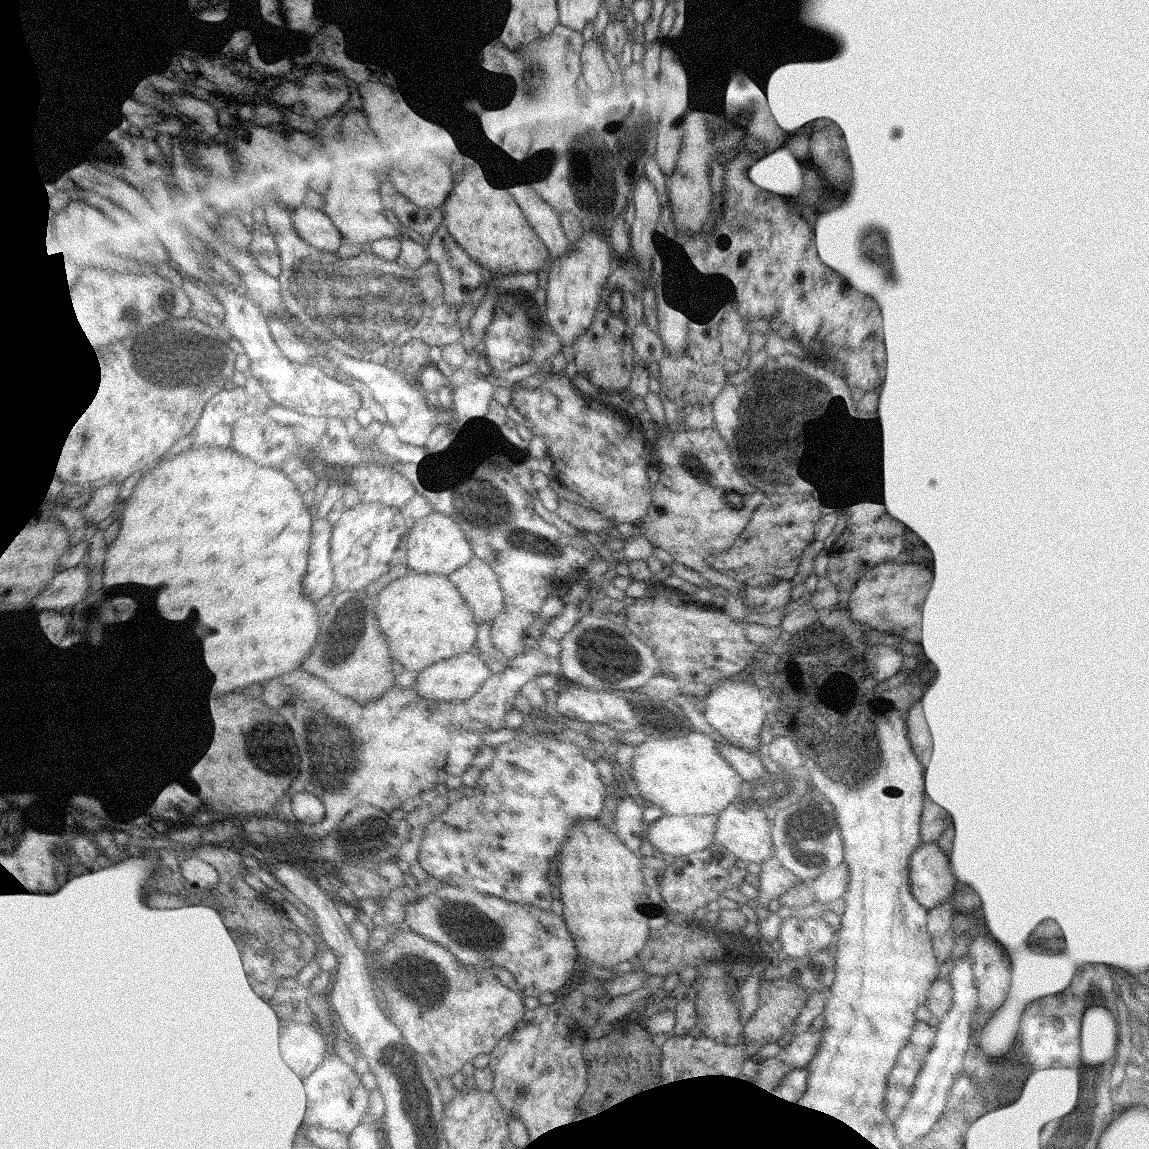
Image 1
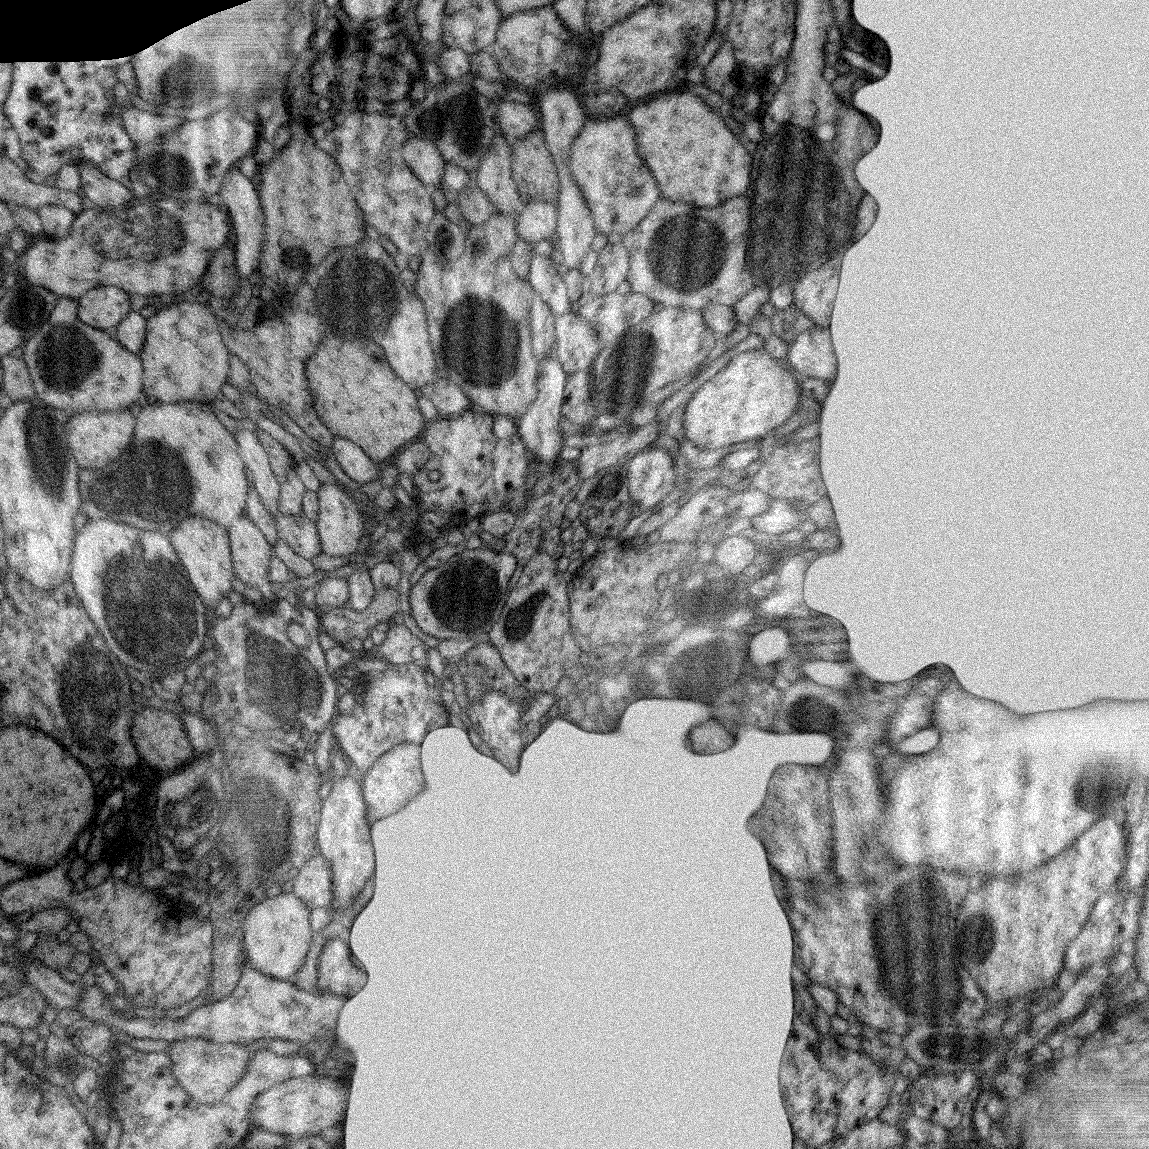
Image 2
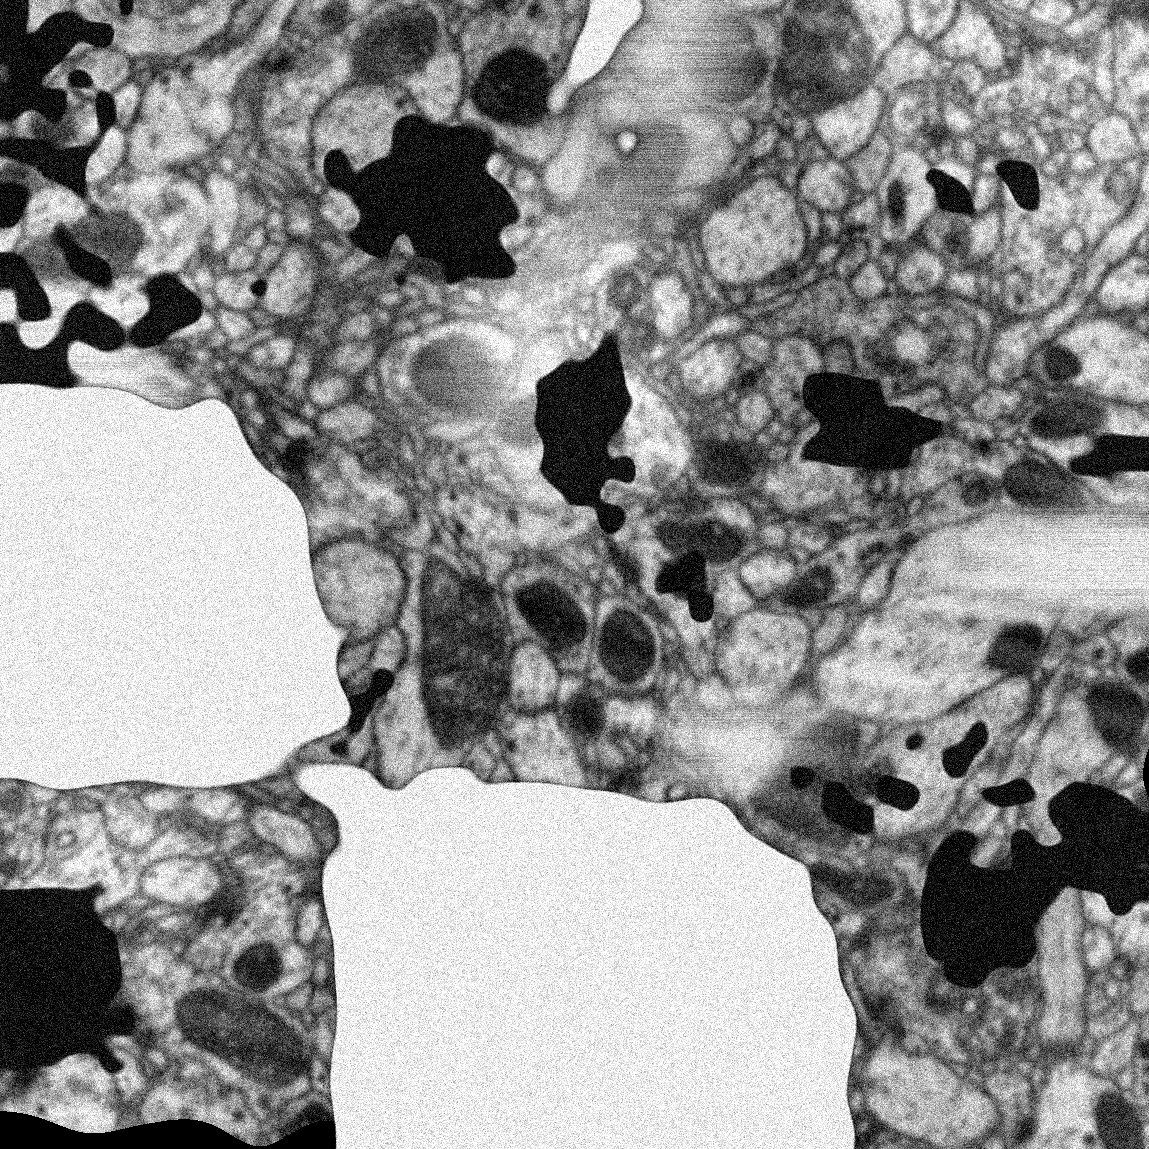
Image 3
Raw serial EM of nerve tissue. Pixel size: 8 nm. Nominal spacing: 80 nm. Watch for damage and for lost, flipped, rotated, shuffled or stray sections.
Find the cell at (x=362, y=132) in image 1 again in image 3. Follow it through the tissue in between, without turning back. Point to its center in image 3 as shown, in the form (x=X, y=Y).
(x=864, y=168)

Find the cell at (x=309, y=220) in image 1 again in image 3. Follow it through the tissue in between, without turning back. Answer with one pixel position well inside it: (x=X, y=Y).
(x=921, y=271)

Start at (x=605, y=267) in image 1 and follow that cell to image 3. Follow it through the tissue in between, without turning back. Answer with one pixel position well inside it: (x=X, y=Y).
(x=670, y=299)

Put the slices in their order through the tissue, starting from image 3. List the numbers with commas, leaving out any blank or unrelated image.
3, 2, 1

